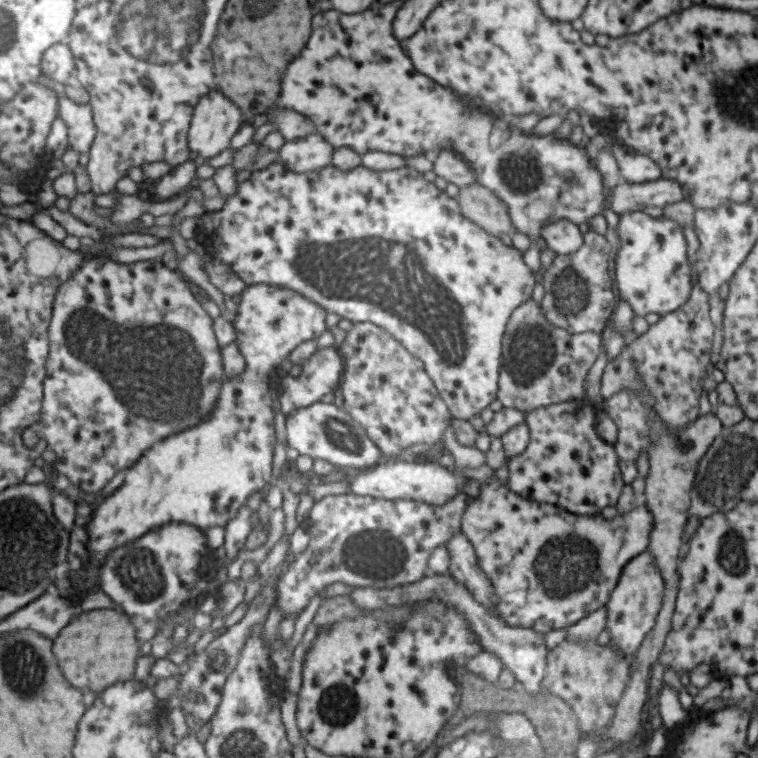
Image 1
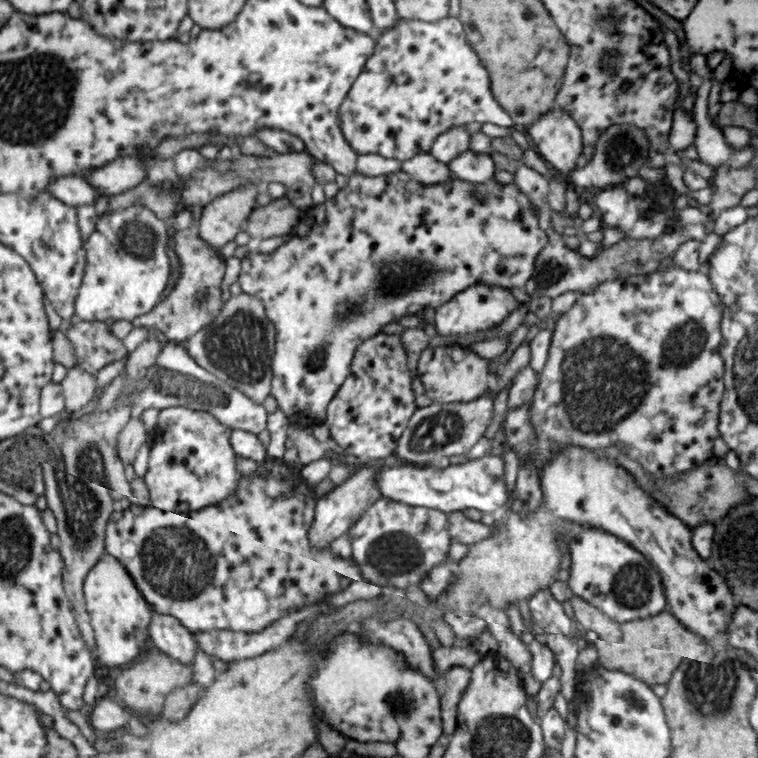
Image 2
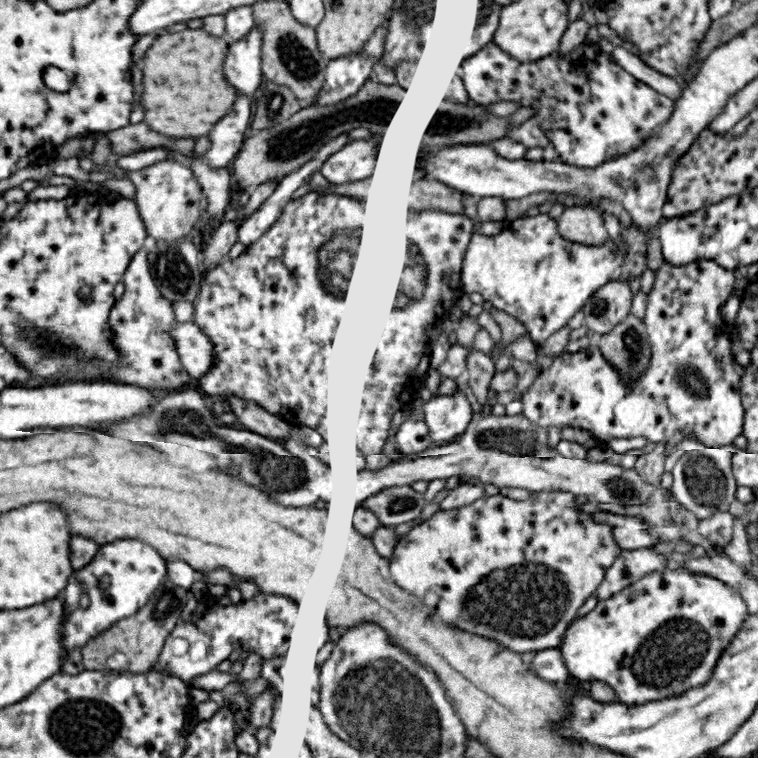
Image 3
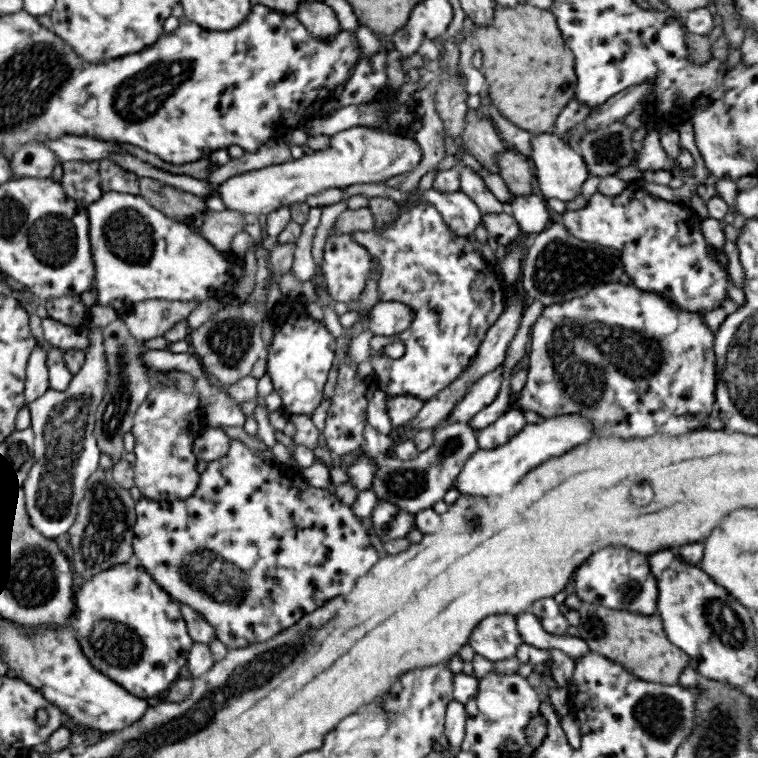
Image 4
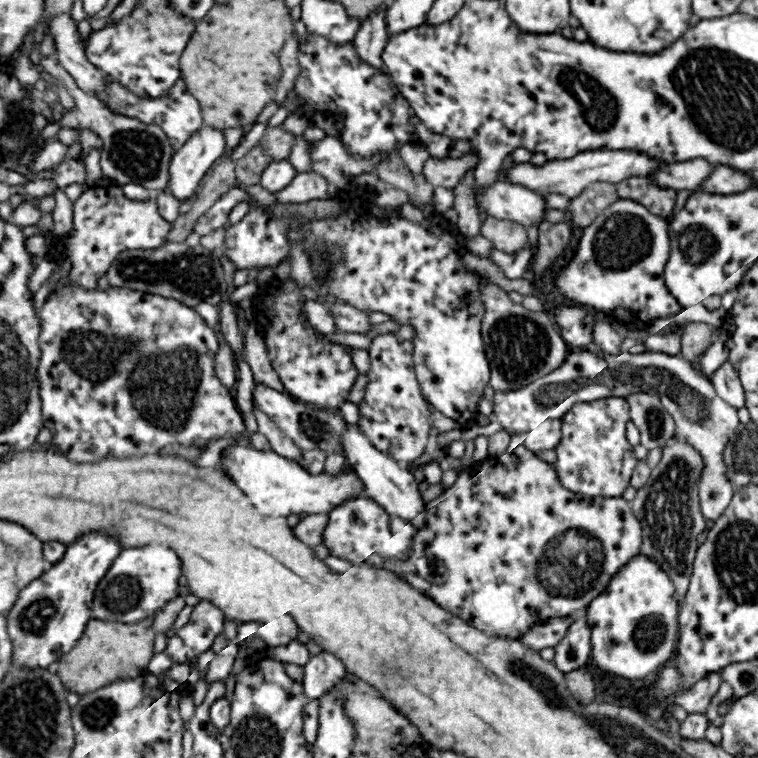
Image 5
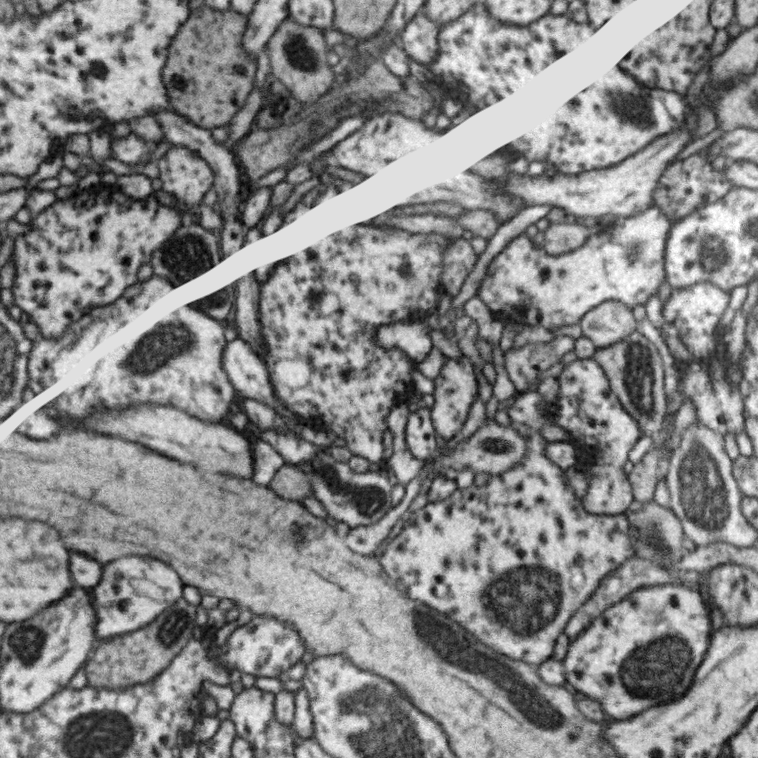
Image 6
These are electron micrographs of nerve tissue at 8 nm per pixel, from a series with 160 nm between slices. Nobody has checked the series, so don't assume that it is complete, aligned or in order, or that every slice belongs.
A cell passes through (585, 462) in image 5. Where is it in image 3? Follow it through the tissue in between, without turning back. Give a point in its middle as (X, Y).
(690, 389)

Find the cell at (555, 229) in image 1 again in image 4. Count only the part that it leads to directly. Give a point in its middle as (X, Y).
(360, 156)

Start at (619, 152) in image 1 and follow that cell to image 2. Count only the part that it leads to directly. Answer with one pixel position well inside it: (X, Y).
(113, 179)

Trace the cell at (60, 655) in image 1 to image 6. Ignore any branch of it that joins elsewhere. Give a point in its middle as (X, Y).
(115, 666)

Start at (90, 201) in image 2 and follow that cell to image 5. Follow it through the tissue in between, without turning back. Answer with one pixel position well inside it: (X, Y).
(723, 181)

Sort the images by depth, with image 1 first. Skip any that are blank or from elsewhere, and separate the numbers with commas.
1, 2, 5, 4, 6, 3

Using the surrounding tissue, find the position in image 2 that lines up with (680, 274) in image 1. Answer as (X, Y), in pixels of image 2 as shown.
(89, 278)

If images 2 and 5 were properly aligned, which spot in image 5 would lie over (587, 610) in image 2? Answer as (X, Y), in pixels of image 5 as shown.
(173, 613)

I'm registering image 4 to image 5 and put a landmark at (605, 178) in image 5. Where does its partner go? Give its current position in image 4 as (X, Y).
(143, 171)

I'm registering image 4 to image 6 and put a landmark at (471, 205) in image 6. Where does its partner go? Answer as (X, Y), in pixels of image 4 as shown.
(296, 188)

